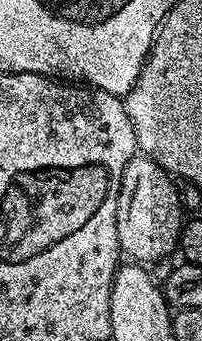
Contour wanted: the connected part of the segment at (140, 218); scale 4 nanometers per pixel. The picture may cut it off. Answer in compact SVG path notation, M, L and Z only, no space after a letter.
M135 156L128 160L124 168L124 176L120 180L120 192L118 193L118 244L123 255L127 259L138 264L151 264L166 258L170 253L178 250L178 237L182 231L184 211L182 207L182 196L179 187L174 187L175 179L160 164L156 164L149 156Z

